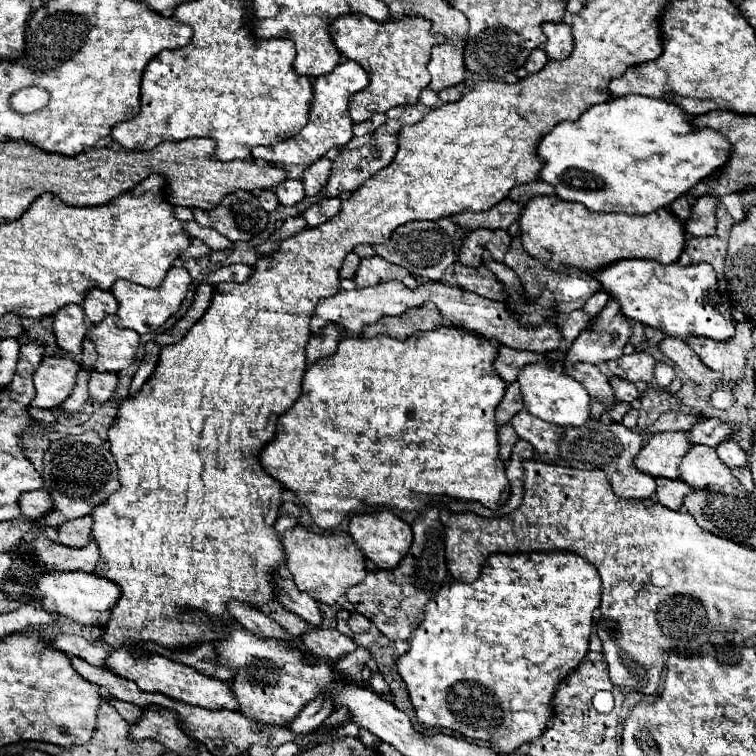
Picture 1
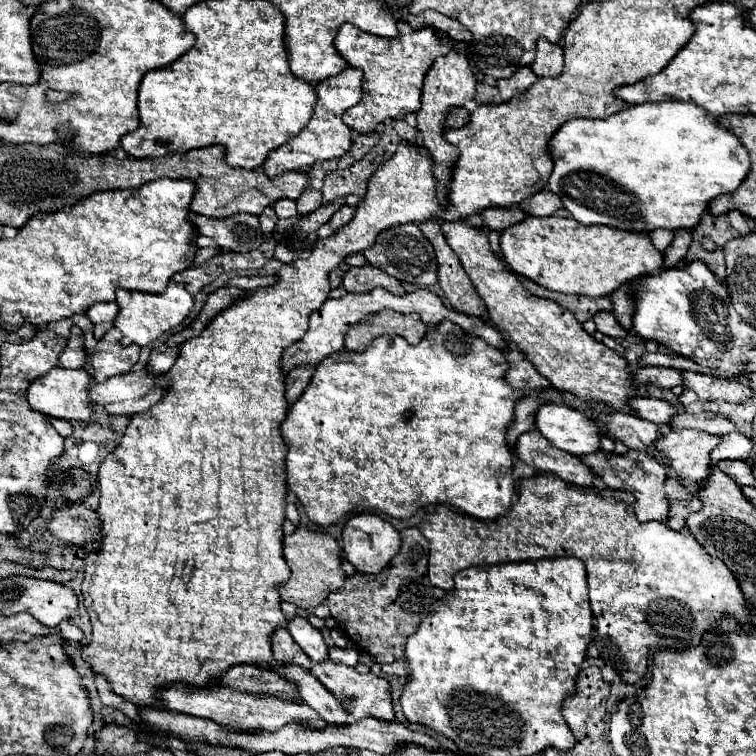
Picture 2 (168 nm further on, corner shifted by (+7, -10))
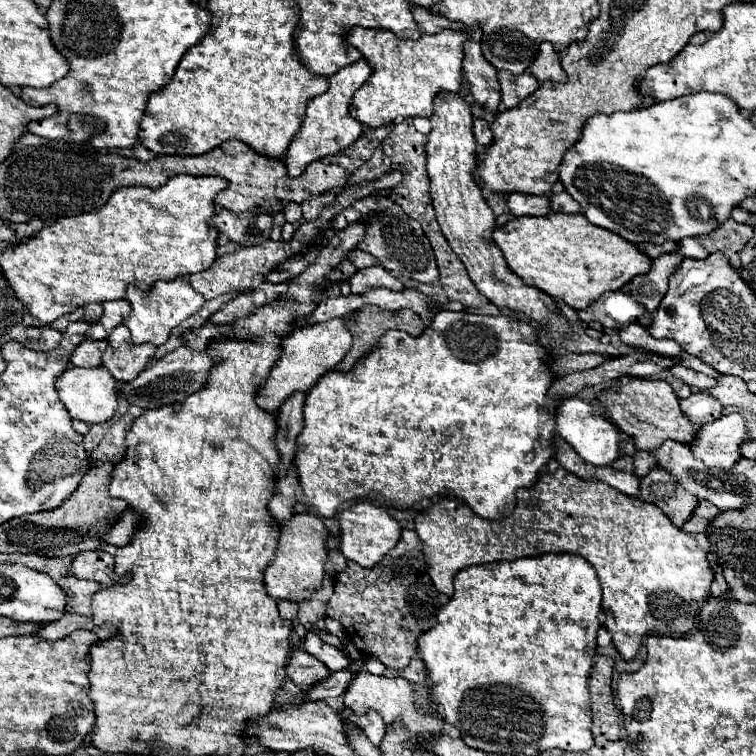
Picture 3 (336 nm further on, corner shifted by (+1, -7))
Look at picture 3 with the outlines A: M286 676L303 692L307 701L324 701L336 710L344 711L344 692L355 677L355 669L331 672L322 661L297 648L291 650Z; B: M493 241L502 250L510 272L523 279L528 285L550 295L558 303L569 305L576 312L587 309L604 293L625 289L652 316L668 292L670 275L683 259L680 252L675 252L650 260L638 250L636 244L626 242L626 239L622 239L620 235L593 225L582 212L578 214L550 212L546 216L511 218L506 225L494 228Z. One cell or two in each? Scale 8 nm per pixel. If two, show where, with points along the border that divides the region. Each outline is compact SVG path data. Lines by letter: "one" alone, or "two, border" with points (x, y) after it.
A: two, border (331, 672), (317, 682), (303, 694)
B: two, border (653, 260), (649, 269), (642, 274), (634, 276), (626, 284), (625, 289)

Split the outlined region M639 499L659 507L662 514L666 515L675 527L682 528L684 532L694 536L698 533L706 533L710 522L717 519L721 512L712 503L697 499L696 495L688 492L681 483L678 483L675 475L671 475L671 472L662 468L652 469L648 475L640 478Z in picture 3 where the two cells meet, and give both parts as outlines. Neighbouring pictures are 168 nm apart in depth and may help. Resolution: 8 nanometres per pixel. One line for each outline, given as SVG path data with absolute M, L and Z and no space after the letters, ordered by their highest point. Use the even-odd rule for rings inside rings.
M655 468L640 478L639 499L659 507L663 515L682 528L697 510L699 499L688 492L678 478L662 468Z
M699 500L697 510L694 511L689 522L682 526L684 532L696 536L698 533L706 533L710 522L718 518L720 515L718 507L706 500Z

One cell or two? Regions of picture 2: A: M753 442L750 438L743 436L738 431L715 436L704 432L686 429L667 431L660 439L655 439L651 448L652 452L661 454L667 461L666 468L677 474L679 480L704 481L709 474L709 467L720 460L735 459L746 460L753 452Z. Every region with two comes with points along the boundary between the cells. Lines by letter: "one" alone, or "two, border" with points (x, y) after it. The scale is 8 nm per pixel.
A: two, border (719, 436), (717, 444), (710, 453), (711, 464)

